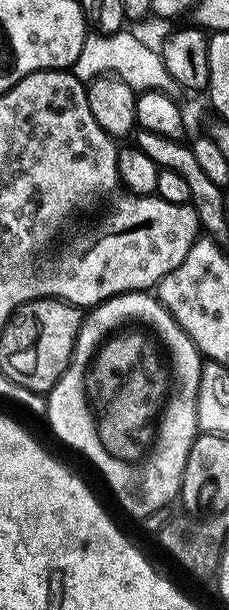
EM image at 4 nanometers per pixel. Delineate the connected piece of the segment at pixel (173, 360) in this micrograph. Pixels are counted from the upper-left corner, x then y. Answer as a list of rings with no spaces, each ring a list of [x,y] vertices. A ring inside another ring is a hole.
[[[126,292],[124,296],[116,296],[106,304],[100,304],[84,317],[81,333],[73,351],[73,360],[69,363],[69,369],[63,374],[61,381],[57,383],[61,387],[61,396],[57,398],[59,404],[49,406],[47,420],[53,427],[54,434],[67,447],[74,448],[81,456],[86,456],[105,475],[105,480],[109,483],[110,490],[117,495],[118,502],[133,516],[142,516],[142,518],[156,516],[153,508],[157,509],[159,514],[164,513],[174,503],[169,496],[176,501],[177,497],[173,494],[175,492],[180,497],[181,491],[177,488],[177,472],[185,472],[181,469],[181,460],[189,460],[199,429],[196,417],[179,418],[179,416],[186,406],[196,405],[197,391],[190,387],[190,384],[198,381],[203,367],[202,362],[203,357],[193,345],[193,339],[182,330],[179,322],[175,322],[175,318],[161,305],[156,295],[149,292]],[[125,320],[143,320],[153,324],[159,330],[161,338],[167,342],[169,349],[166,352],[166,370],[153,370],[151,374],[149,368],[133,368],[133,364],[125,364],[123,372],[127,374],[141,372],[141,376],[149,376],[149,380],[167,382],[181,380],[181,384],[177,383],[177,388],[173,388],[173,396],[177,396],[177,400],[169,404],[169,412],[166,412],[165,420],[161,420],[161,432],[157,432],[157,436],[153,436],[149,428],[141,432],[141,440],[145,440],[145,444],[153,440],[153,448],[157,448],[157,456],[153,456],[153,464],[145,464],[145,468],[136,468],[128,459],[120,460],[119,457],[109,453],[108,446],[101,441],[101,428],[93,417],[93,400],[89,397],[89,376],[91,377],[93,372],[93,363],[97,361],[97,358],[93,358],[93,354],[101,344],[103,336]]]

